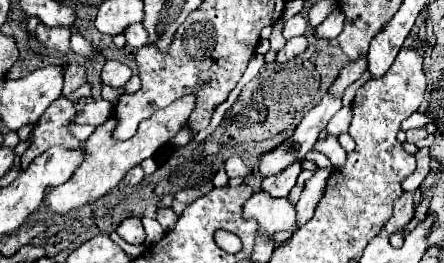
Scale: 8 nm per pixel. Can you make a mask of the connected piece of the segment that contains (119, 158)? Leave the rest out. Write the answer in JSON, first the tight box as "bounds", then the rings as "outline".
{"bounds":[44,96,194,216],"outline":[[[184,96],[176,102],[172,102],[170,106],[158,110],[152,118],[144,120],[140,126],[138,126],[138,132],[130,138],[130,140],[112,140],[110,132],[114,130],[114,122],[112,120],[106,120],[102,126],[98,126],[94,130],[94,134],[84,142],[84,160],[82,164],[76,168],[76,172],[72,174],[70,180],[66,180],[64,184],[60,186],[54,186],[54,188],[48,188],[46,196],[44,196],[44,204],[48,208],[48,212],[52,216],[60,216],[60,214],[66,214],[70,210],[76,210],[76,208],[82,208],[86,204],[92,204],[96,202],[98,198],[110,194],[118,184],[120,180],[124,178],[124,174],[138,166],[142,160],[154,156],[158,152],[158,148],[162,148],[182,126],[184,122],[188,120],[188,114],[190,110],[194,110],[194,98],[192,96]]]}

